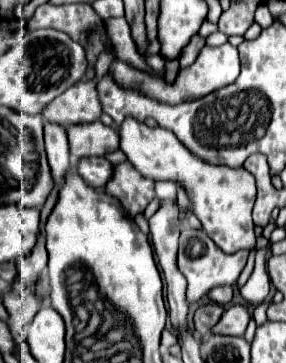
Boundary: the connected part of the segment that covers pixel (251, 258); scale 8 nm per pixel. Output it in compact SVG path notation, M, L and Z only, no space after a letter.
M255 247L253 249L251 249L249 252L246 266L243 269L243 271L241 272L241 274L237 280L237 286L240 286L239 288L241 288L247 282L247 280L249 279L249 277L251 276L251 274L253 272L254 265L255 265L256 252L257 252L257 249Z

